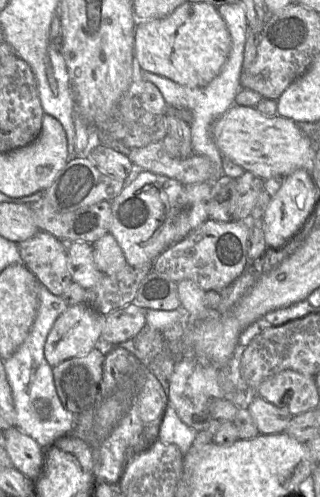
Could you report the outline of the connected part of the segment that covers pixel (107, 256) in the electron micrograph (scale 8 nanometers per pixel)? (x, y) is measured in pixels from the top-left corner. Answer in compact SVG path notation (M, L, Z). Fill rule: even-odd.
M111 233L92 243L94 263L104 275L113 275L128 265L122 249Z

